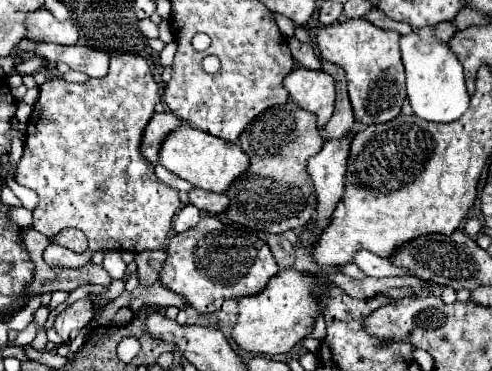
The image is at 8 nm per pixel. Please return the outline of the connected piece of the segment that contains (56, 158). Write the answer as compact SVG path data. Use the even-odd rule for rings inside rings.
M114 53L110 57L110 73L102 79L88 79L86 83L68 83L64 79L46 81L40 87L40 97L34 103L32 117L28 119L24 155L18 163L16 181L38 193L38 207L34 209L32 229L48 239L68 227L84 231L88 249L74 253L66 247L50 243L44 251L48 265L82 267L90 263L96 251L130 251L140 253L146 249L164 249L174 213L180 209L178 191L158 181L154 165L140 155L140 141L146 123L154 115L154 105L162 99L160 85L156 85L150 65L138 53Z

